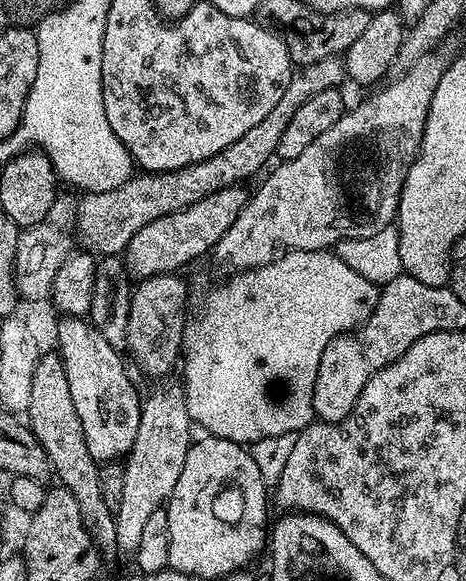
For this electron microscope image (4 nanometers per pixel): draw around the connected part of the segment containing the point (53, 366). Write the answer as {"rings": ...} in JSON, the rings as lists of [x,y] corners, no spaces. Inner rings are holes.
{"rings":[[[43,353],[39,357],[36,376],[32,378],[32,404],[24,414],[30,429],[44,448],[51,467],[56,471],[57,481],[76,496],[86,527],[91,530],[95,543],[103,551],[113,551],[118,545],[115,511],[104,504],[104,494],[100,492],[100,463],[94,459],[92,452],[88,452],[88,440],[84,436],[84,428],[80,428],[80,415],[72,400],[66,368],[57,353]]]}

